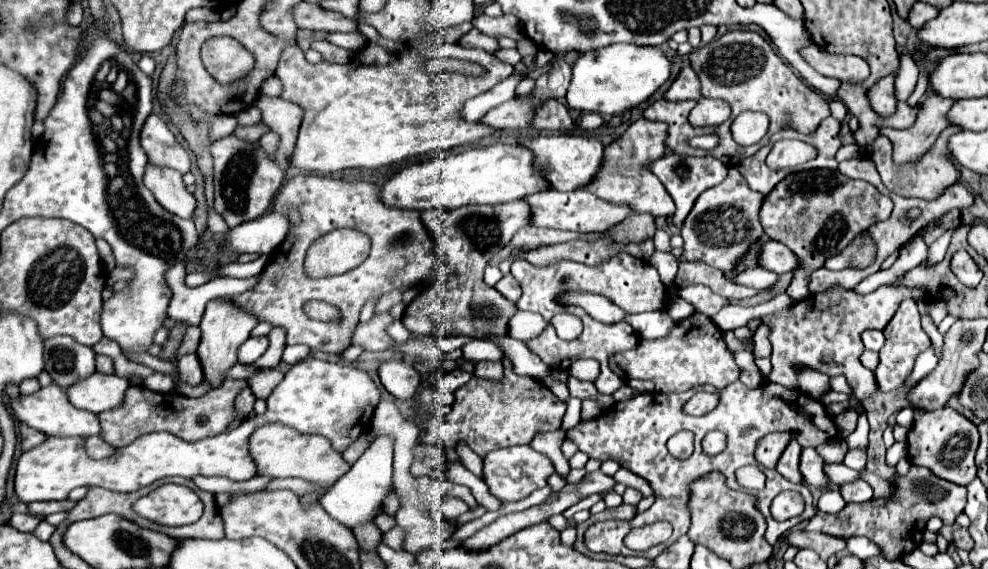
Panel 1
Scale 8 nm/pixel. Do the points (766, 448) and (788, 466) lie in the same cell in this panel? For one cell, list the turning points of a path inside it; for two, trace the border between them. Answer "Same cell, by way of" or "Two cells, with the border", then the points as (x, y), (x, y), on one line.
Two cells, with the border (774, 470), (791, 437)

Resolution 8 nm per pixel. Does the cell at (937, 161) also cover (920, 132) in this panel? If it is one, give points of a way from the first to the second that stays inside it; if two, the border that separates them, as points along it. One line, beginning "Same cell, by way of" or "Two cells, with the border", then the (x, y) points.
Two cells, with the border (881, 133), (887, 136), (888, 140), (892, 143), (892, 160), (900, 165), (919, 162), (926, 155), (926, 152), (934, 146), (940, 132), (948, 126)

